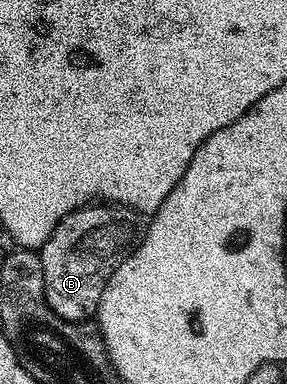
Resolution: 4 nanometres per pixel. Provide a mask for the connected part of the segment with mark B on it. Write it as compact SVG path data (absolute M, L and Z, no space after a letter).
M84 206L71 212L64 220L56 226L51 237L43 243L42 248L38 249L41 258L41 266L43 267L43 289L47 295L47 305L54 310L56 316L62 320L74 320L76 322L86 321L88 318L94 317L99 311L99 303L101 302L101 294L105 290L105 286L109 282L109 278L113 274L113 270L117 270L117 266L121 266L121 262L126 256L135 249L135 245L141 240L141 224L139 228L140 213L132 210L132 208L124 208L122 206L99 206L103 208L91 208L95 206Z

